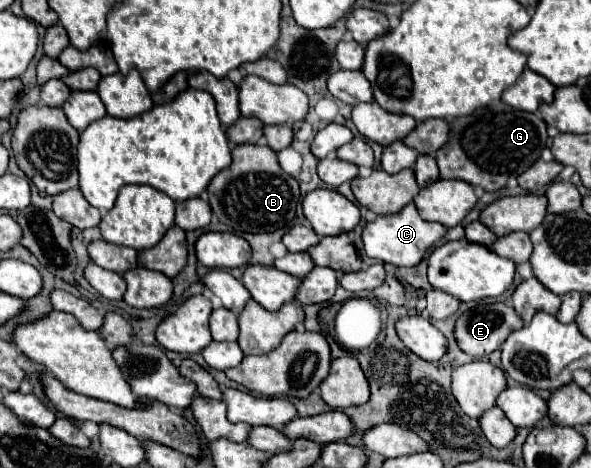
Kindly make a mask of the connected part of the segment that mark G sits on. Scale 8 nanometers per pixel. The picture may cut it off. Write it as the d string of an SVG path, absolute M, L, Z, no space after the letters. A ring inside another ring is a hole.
M503 101L477 109L475 113L451 121L451 137L435 159L441 179L461 179L479 185L483 191L499 191L511 177L527 171L547 147L547 123L535 113L519 111Z

